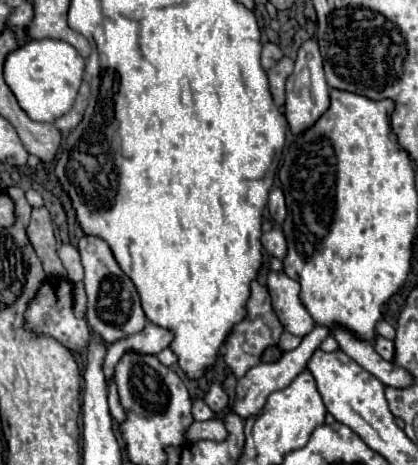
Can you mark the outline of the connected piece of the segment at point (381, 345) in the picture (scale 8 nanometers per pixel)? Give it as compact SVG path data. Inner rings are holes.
M376 335L374 341L372 341L372 345L374 345L374 349L378 351L378 355L380 355L382 359L392 361L392 357L394 357L394 343L392 343L390 339L384 339L384 337Z

